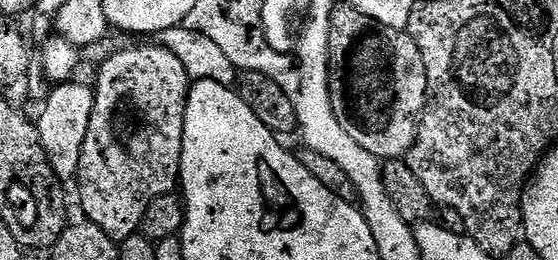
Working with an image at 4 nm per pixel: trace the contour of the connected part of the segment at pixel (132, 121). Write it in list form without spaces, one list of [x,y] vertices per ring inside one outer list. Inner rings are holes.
[[[139,43],[113,54],[104,64],[98,65],[99,77],[93,80],[95,104],[89,118],[89,130],[84,136],[77,173],[79,204],[87,215],[84,217],[105,230],[107,237],[116,242],[136,235],[143,223],[145,210],[149,210],[151,203],[159,196],[176,191],[183,149],[185,106],[189,87],[185,66],[181,66],[181,61],[175,55],[169,54],[169,50],[159,47],[158,44]]]

